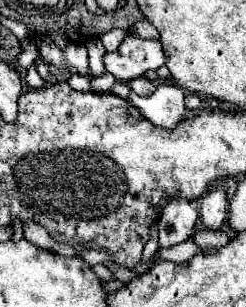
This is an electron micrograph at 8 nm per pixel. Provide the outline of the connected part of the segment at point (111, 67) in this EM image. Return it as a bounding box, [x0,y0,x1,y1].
[104,34,166,82]

